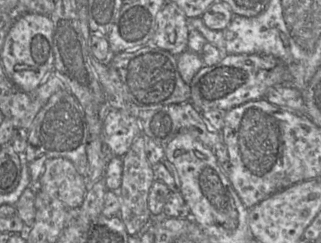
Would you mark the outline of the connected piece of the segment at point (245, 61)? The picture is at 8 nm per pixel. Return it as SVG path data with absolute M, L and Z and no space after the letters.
M226 54L217 64L202 67L189 83L191 103L200 112L218 109L227 111L251 100L264 98L274 86L291 82L290 73L278 58L262 54Z

